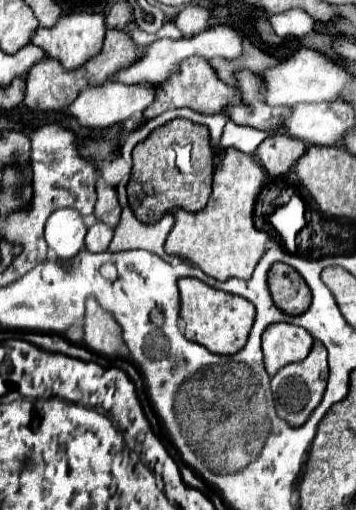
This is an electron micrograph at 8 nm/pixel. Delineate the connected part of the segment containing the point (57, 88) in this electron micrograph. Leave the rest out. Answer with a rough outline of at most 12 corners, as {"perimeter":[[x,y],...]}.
{"perimeter":[[109,28],[103,50],[73,72],[43,58],[27,74],[25,106],[61,112],[87,86],[137,62],[129,32]]}

